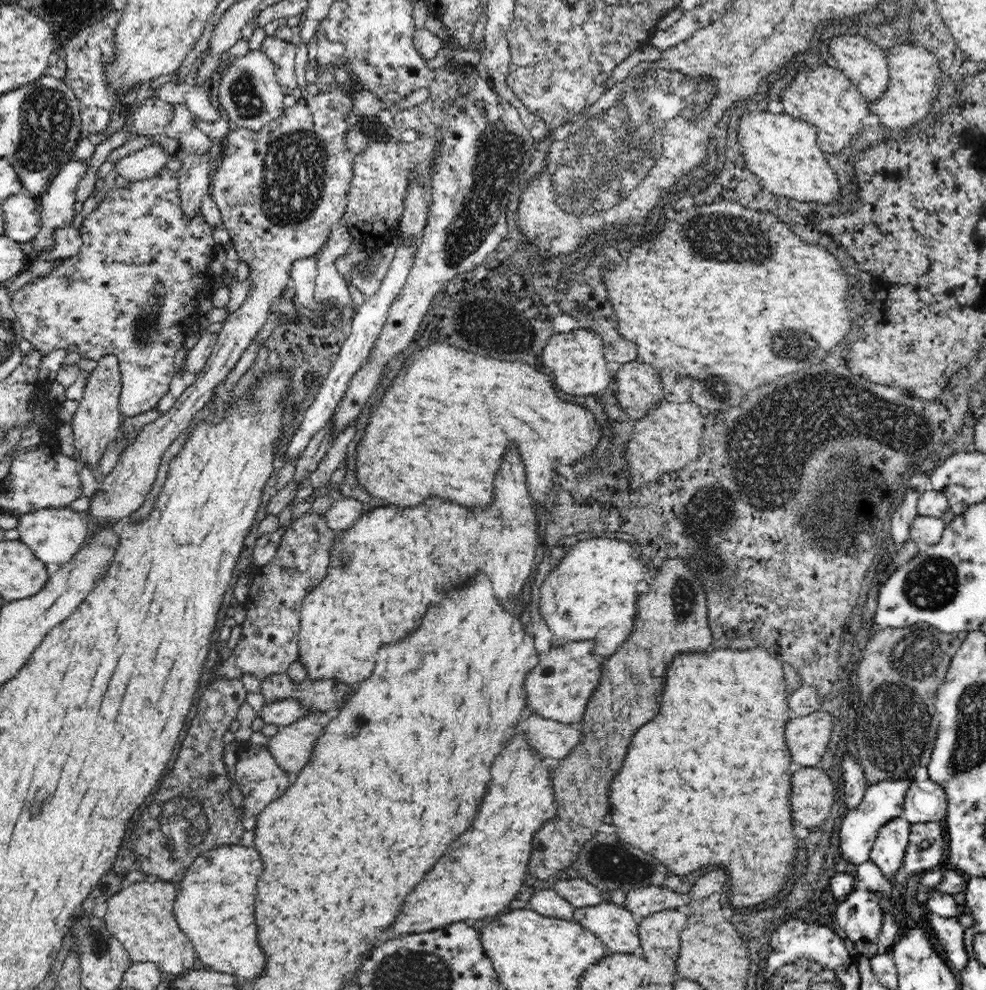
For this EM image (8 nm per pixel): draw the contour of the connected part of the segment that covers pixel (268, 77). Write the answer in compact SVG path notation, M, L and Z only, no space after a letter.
M262 49L249 50L244 56L235 58L219 78L215 94L216 103L233 127L244 127L252 132L283 117L285 95L276 81L275 66Z

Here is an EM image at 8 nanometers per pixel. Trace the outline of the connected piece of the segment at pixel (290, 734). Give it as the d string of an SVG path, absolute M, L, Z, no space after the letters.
M311 711L268 737L268 752L272 753L273 760L281 769L287 773L298 773L308 762L313 744L328 722L328 717L322 712Z

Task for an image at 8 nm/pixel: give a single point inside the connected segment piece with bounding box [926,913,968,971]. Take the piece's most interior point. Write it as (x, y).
(948, 931)

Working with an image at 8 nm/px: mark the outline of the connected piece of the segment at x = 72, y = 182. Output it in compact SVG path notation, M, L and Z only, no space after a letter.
M71 159L62 166L60 172L52 178L50 184L37 197L40 205L41 226L32 240L31 257L38 256L42 251L49 251L54 246L54 231L57 228L72 226L74 203L80 178L88 172L90 161Z

